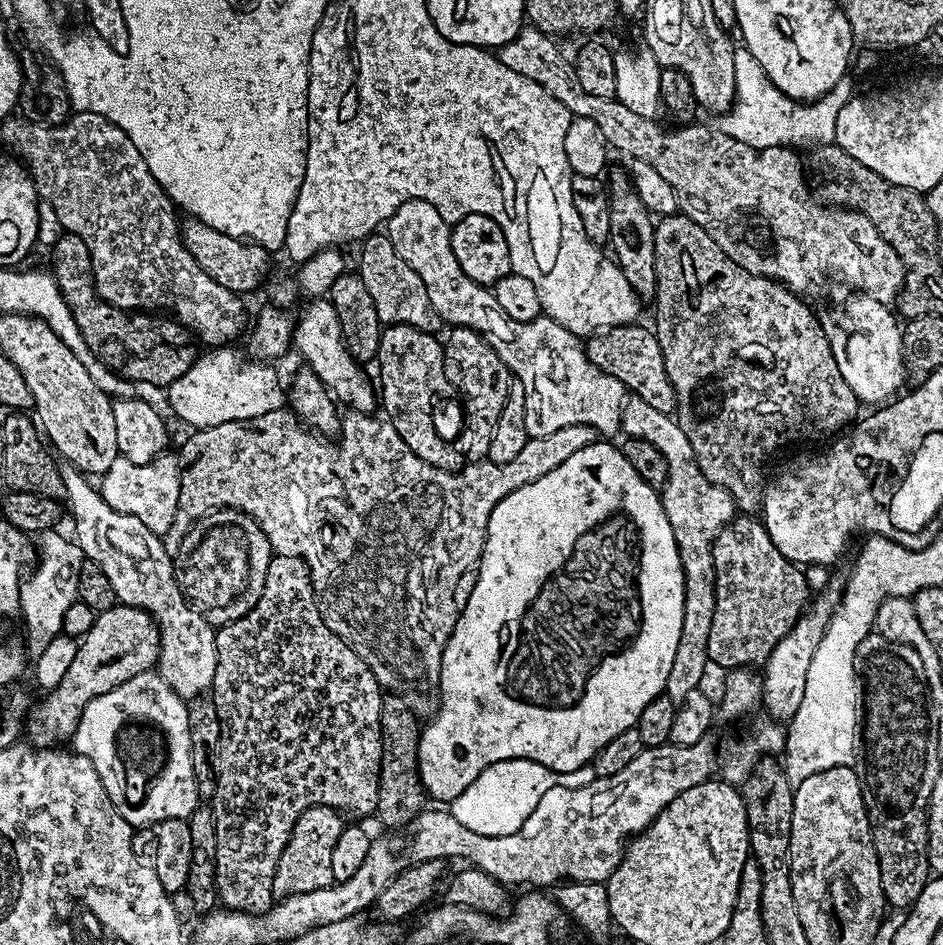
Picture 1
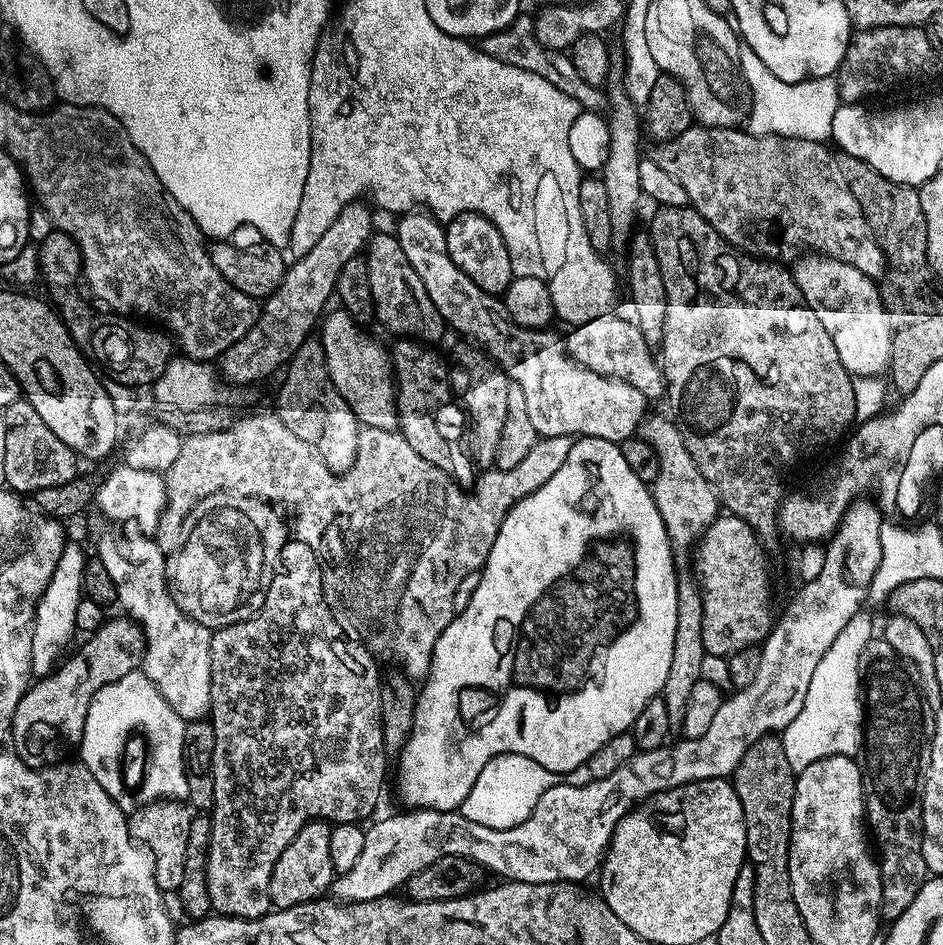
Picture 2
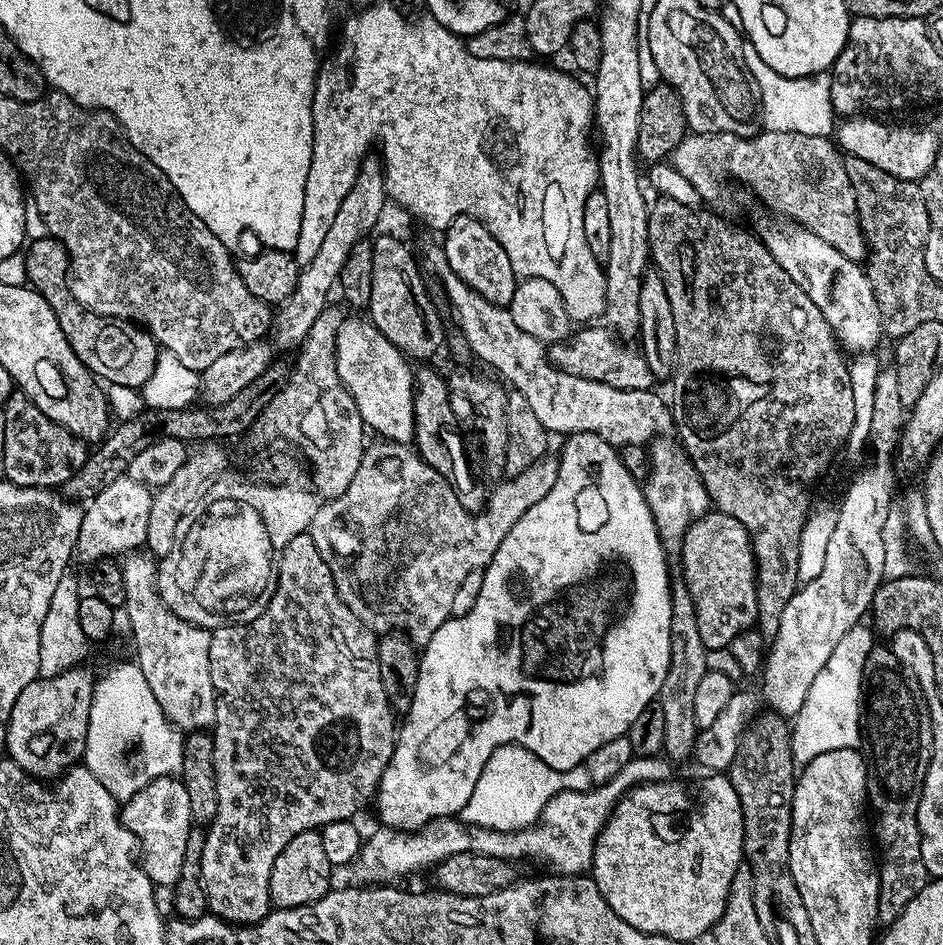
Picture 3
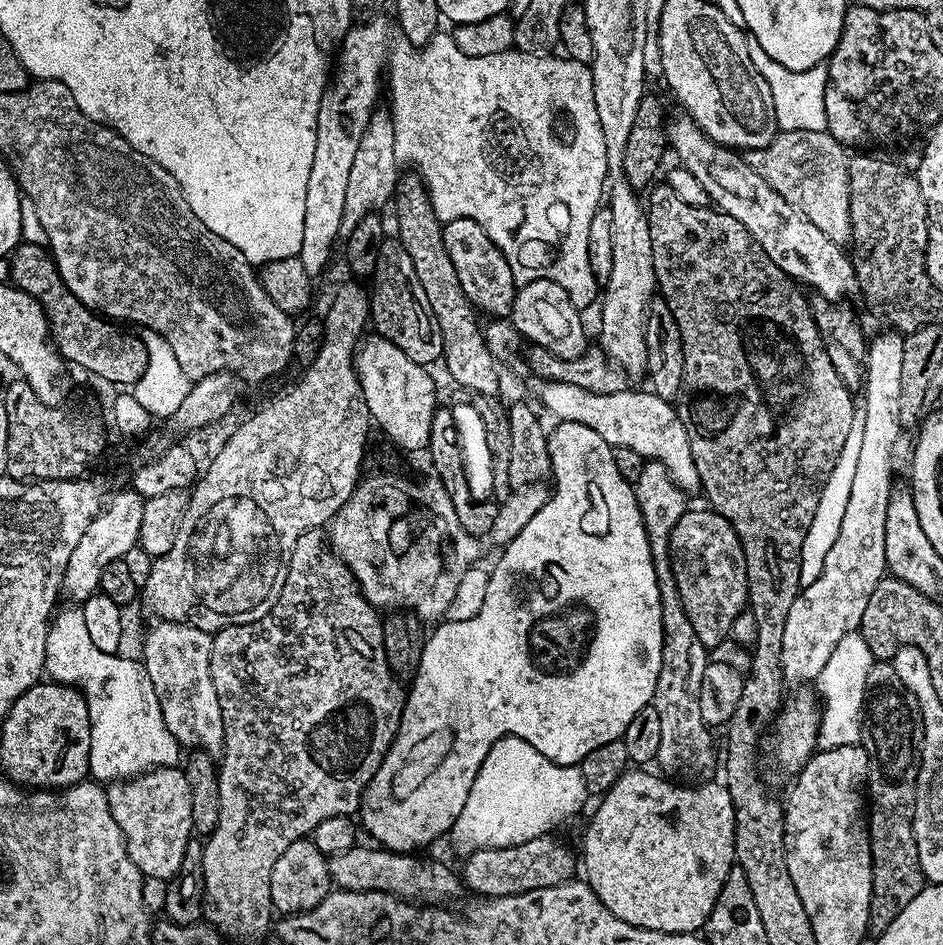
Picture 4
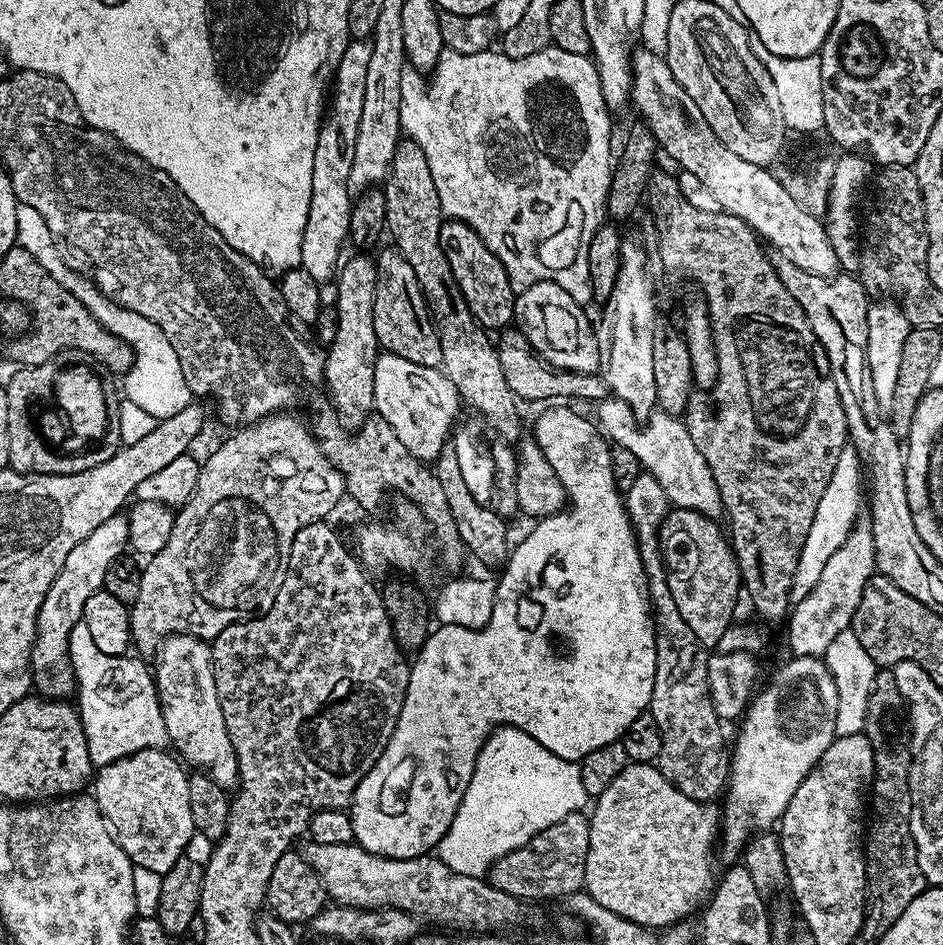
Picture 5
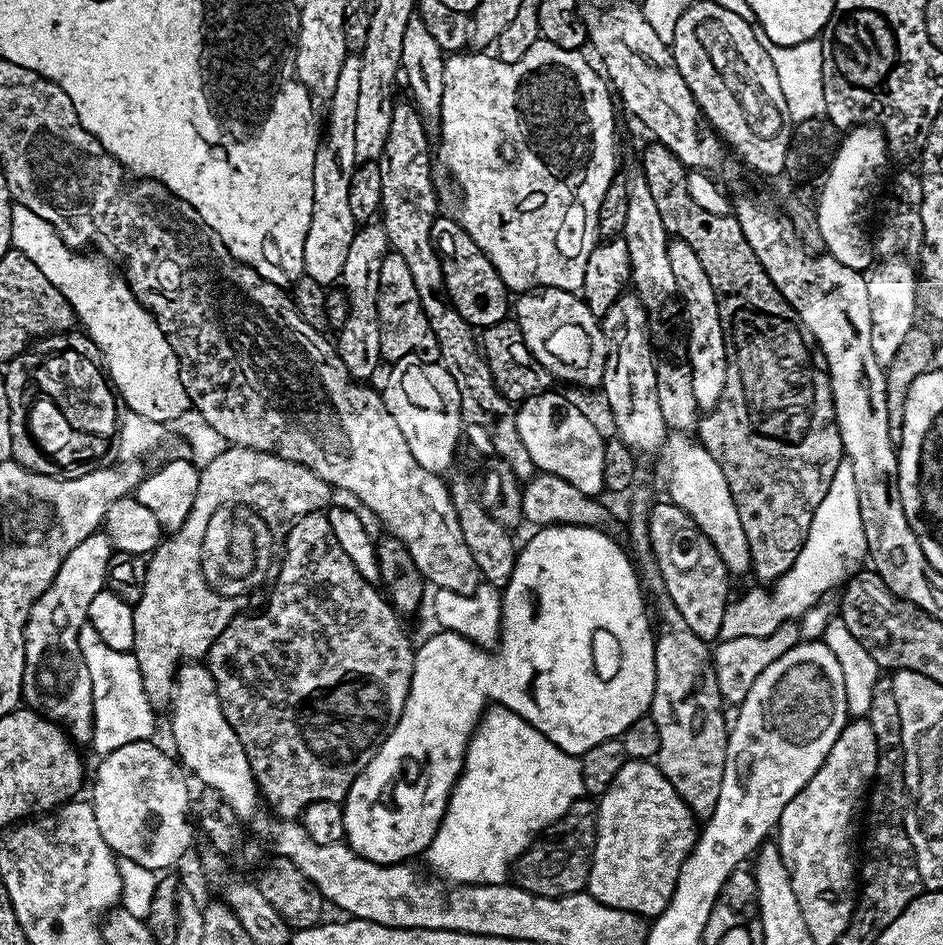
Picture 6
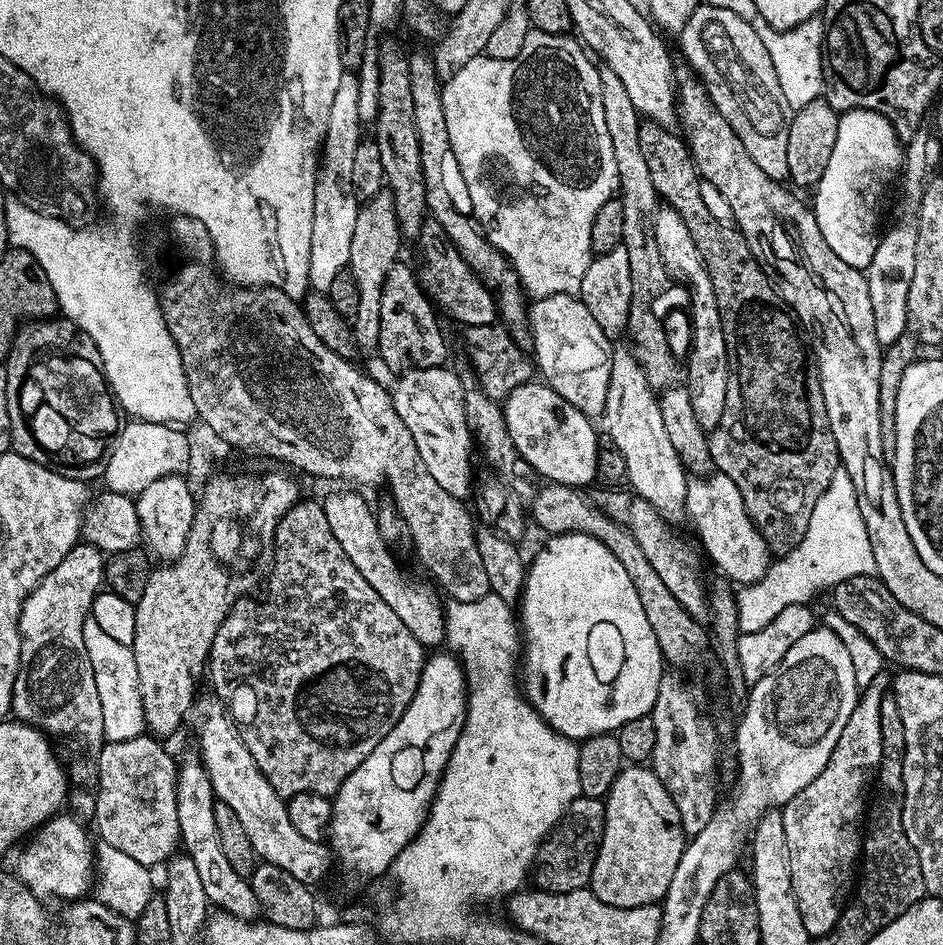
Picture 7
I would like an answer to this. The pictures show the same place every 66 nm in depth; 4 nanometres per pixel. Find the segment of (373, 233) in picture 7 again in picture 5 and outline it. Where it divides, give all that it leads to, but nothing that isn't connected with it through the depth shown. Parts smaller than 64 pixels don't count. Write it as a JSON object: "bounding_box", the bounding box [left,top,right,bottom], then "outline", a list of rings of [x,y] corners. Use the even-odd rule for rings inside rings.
{"bounding_box":[324,254,378,417],"outline":[[[352,254],[344,265],[339,265],[338,271],[334,276],[336,284],[336,297],[334,303],[338,314],[338,334],[334,334],[334,342],[327,345],[324,357],[324,384],[328,392],[332,395],[331,403],[337,409],[344,408],[345,417],[352,416],[356,408],[360,412],[371,413],[374,405],[372,395],[374,394],[374,368],[378,355],[378,345],[374,334],[374,290],[376,289],[376,261],[368,254]]]}

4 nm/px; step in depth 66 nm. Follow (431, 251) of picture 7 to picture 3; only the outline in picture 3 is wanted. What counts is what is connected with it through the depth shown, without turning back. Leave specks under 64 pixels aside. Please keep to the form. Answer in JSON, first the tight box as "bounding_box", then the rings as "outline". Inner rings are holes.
{"bounding_box":[442,216,518,308],"outline":[[[472,216],[454,218],[454,222],[443,236],[442,251],[448,268],[454,274],[458,274],[458,278],[462,278],[462,282],[466,282],[470,290],[482,294],[486,302],[499,308],[507,308],[508,303],[514,298],[518,277],[514,266],[510,266],[510,258],[506,250],[502,250],[498,238],[490,234],[490,230],[482,221],[475,220]]]}

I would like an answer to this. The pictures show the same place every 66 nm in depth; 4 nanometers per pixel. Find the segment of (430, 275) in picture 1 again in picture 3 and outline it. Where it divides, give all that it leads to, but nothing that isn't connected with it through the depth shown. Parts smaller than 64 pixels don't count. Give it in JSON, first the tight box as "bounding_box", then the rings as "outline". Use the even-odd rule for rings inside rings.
{"bounding_box":[428,247,673,446],"outline":[[[439,247],[429,250],[428,264],[432,267],[433,274],[440,276],[440,284],[452,307],[452,316],[460,327],[457,329],[467,341],[471,355],[477,356],[482,363],[497,368],[500,371],[499,379],[525,396],[526,402],[530,402],[530,407],[534,409],[538,422],[542,422],[549,434],[589,432],[598,434],[598,438],[607,444],[619,446],[628,443],[647,445],[657,439],[658,434],[673,431],[669,405],[665,401],[663,404],[655,396],[655,391],[622,390],[558,370],[548,359],[548,348],[544,341],[526,334],[526,330],[518,330],[507,308],[494,306],[486,302],[482,294],[470,290],[470,286],[466,286],[466,282],[462,282],[462,278],[458,278],[458,274],[448,268]]]}

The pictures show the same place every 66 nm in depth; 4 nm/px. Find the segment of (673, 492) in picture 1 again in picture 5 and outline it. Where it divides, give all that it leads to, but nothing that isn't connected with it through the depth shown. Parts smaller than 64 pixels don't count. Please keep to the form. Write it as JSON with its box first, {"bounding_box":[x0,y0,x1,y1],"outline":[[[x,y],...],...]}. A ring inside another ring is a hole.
{"bounding_box":[623,471,730,802],"outline":[[[641,471],[640,477],[631,484],[630,490],[623,493],[624,508],[628,512],[628,520],[636,532],[638,552],[642,558],[644,577],[648,580],[648,599],[652,601],[652,615],[656,626],[656,669],[654,670],[654,690],[650,711],[654,722],[662,730],[662,750],[655,760],[660,773],[666,777],[673,786],[682,790],[686,798],[694,798],[705,802],[715,801],[716,795],[725,791],[730,771],[730,748],[724,745],[725,725],[718,718],[714,706],[710,702],[708,689],[708,658],[709,649],[694,638],[694,630],[682,619],[678,605],[674,602],[674,594],[670,594],[668,571],[664,565],[664,555],[660,549],[660,527],[670,511],[670,501],[666,490],[662,490],[658,478],[654,478],[646,471]]]}

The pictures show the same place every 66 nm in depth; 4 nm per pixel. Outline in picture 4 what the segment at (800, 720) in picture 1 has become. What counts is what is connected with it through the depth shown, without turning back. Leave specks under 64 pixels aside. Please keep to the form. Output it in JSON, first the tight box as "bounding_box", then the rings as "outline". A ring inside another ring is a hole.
{"bounding_box":[818,631,874,748],"outline":[[[859,631],[846,634],[846,638],[842,638],[842,642],[838,642],[838,646],[834,646],[834,654],[830,654],[830,662],[826,662],[826,666],[822,666],[818,677],[818,685],[820,684],[818,696],[822,701],[820,739],[818,741],[820,748],[837,748],[838,746],[861,743],[862,717],[866,703],[866,693],[869,691],[868,675],[872,672],[872,663],[874,663],[874,657],[870,646],[866,646],[866,638],[862,638]]]}

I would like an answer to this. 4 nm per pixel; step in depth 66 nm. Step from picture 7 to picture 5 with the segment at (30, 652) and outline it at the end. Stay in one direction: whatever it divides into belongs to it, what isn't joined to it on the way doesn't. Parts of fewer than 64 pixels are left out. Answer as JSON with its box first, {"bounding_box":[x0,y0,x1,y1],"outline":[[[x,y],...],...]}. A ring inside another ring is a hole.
{"bounding_box":[32,515,128,700],"outline":[[[123,515],[112,516],[98,530],[94,530],[74,550],[70,550],[58,578],[50,586],[36,619],[36,644],[32,648],[32,682],[35,691],[49,700],[69,699],[68,695],[78,688],[78,676],[74,671],[74,660],[68,653],[68,643],[72,640],[72,627],[84,618],[84,607],[90,594],[104,587],[106,570],[116,560],[125,555],[128,543],[128,522]]]}

